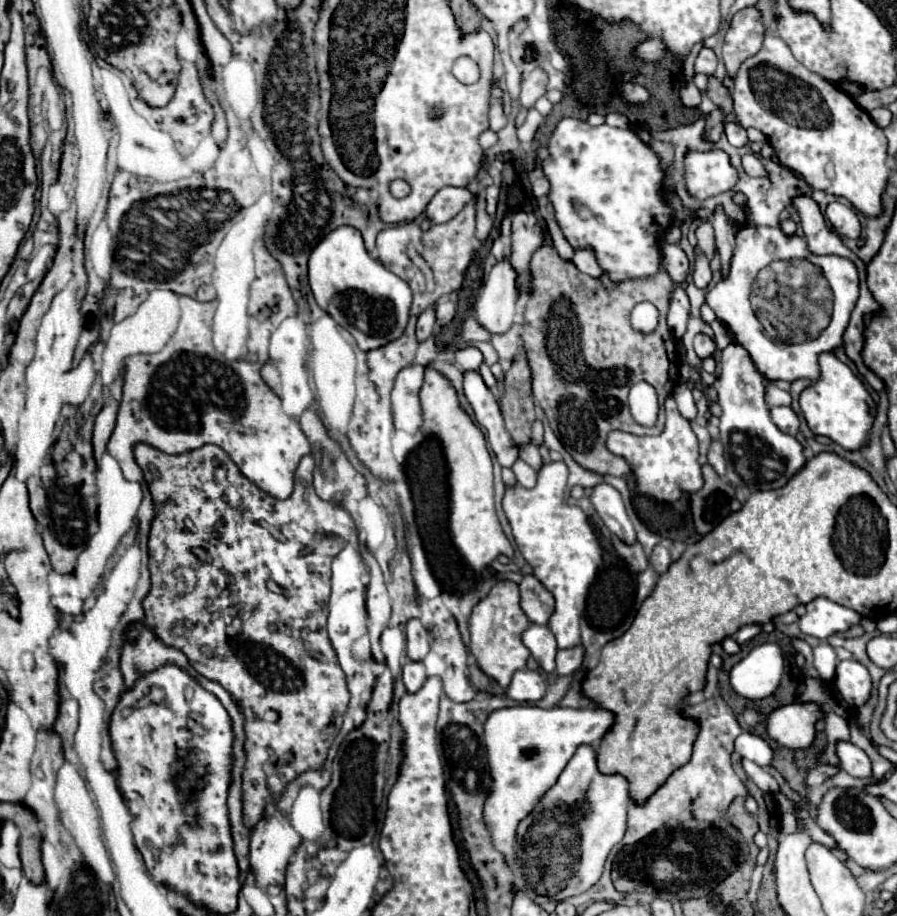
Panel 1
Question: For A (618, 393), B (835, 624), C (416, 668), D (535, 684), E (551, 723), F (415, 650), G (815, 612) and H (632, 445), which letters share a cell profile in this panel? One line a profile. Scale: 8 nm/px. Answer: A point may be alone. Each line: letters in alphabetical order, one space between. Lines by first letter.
A
B G
C
D
E
F
H

